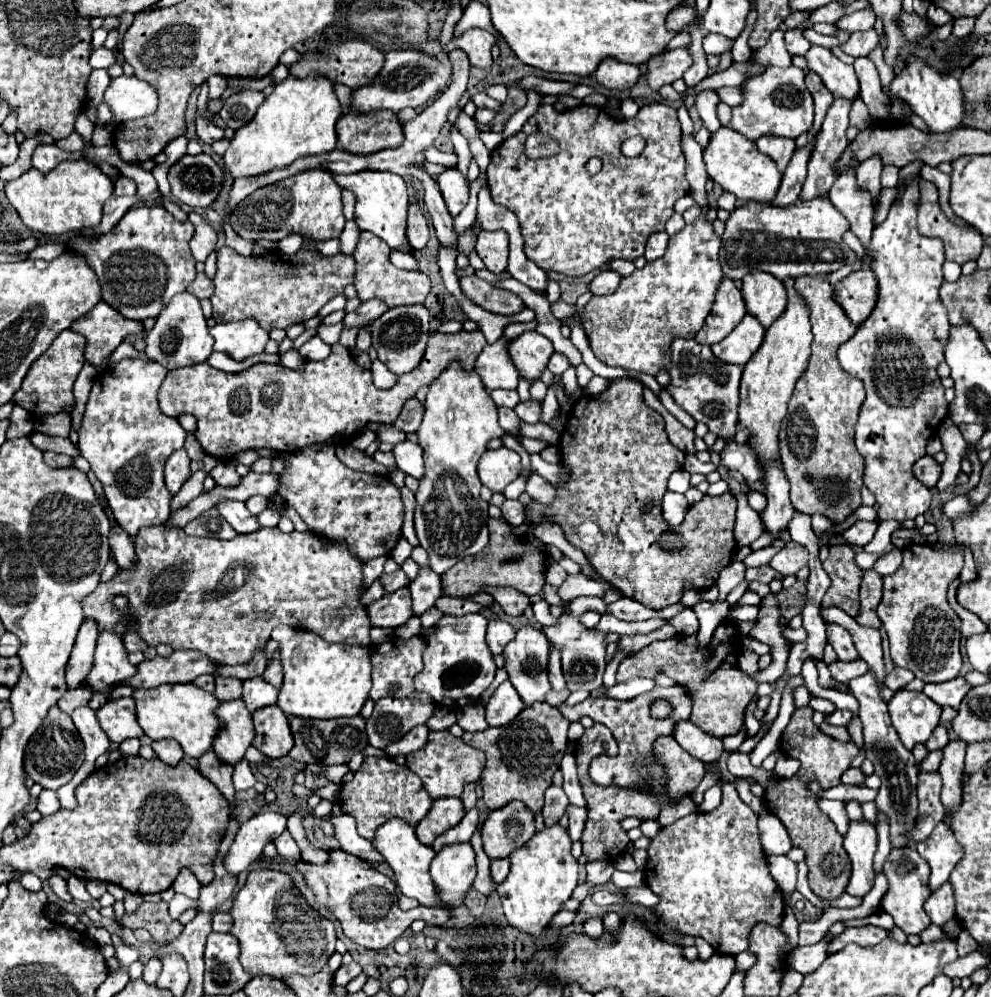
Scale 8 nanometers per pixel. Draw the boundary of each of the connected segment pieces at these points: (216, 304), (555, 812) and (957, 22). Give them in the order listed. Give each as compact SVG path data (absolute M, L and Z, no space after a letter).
M305 237L303 247L295 255L285 255L283 251L269 251L267 255L251 255L243 257L235 253L229 247L221 247L217 251L217 275L213 279L215 293L211 295L213 313L217 323L229 323L229 321L241 321L241 319L255 319L265 331L271 329L287 329L297 323L305 323L311 317L319 315L319 309L331 301L335 295L341 295L347 285L353 283L355 277L355 259L351 255L337 253L333 257L325 257L317 251L315 239Z
M551 785L547 791L545 791L545 805L543 805L543 817L545 817L545 825L553 825L561 819L561 815L565 813L569 801L567 801L567 795L561 787L555 787Z
M971 17L953 19L953 35L955 37L967 37L973 29L973 23L975 23L975 19L971 19Z

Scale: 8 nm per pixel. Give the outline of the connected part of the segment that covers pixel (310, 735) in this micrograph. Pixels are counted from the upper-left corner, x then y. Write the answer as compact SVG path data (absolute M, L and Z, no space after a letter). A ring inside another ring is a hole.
M361 715L357 717L339 717L331 721L307 721L303 717L289 717L289 725L293 731L295 747L291 749L289 757L305 763L305 765L339 765L339 763L349 763L353 753L363 751L369 741L365 733L365 719Z

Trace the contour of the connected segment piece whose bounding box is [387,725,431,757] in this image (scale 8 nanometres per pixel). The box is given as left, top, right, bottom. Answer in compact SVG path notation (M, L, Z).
M419 725L415 729L411 729L411 733L407 733L407 737L395 741L395 745L389 745L387 753L389 757L397 757L397 755L409 755L413 751L419 751L427 745L431 729L427 725Z

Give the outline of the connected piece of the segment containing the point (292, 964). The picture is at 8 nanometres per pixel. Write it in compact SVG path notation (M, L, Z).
M273 869L251 871L247 883L239 889L231 909L231 933L239 939L241 965L249 975L269 975L275 979L293 973L315 975L333 955L333 923L313 911L295 891L291 877Z

